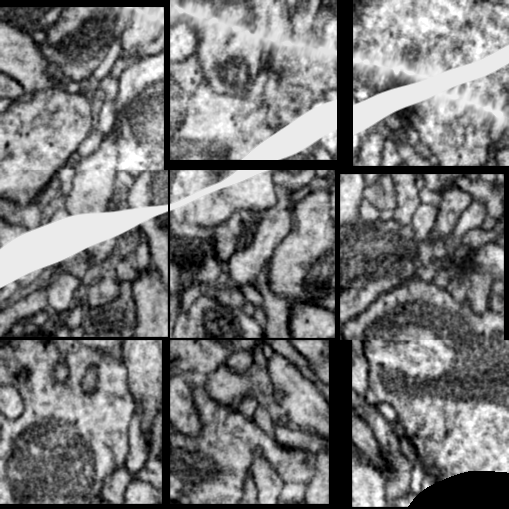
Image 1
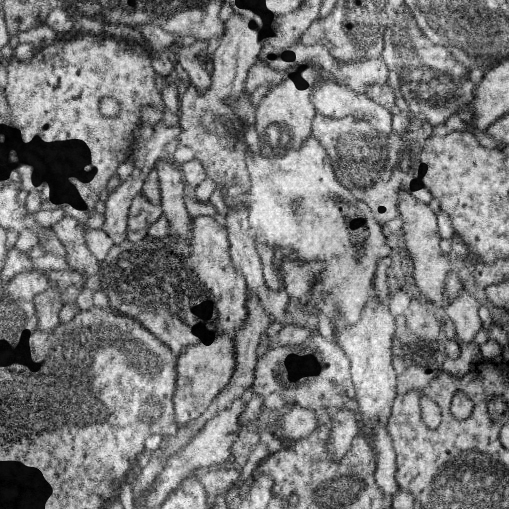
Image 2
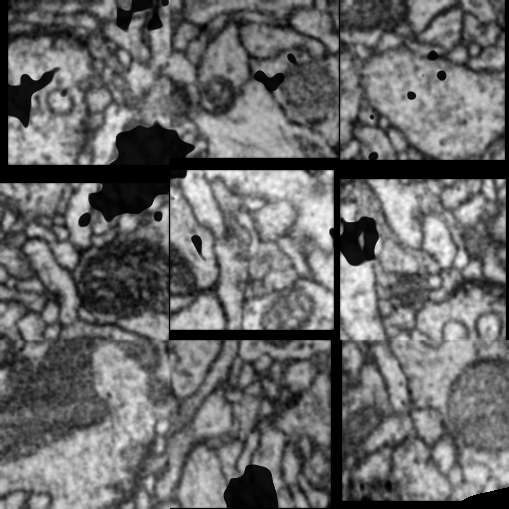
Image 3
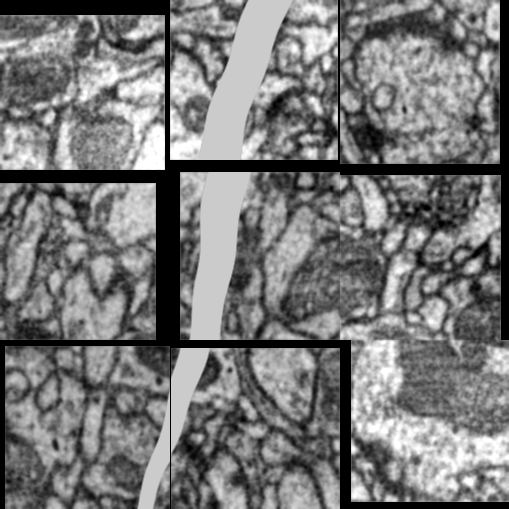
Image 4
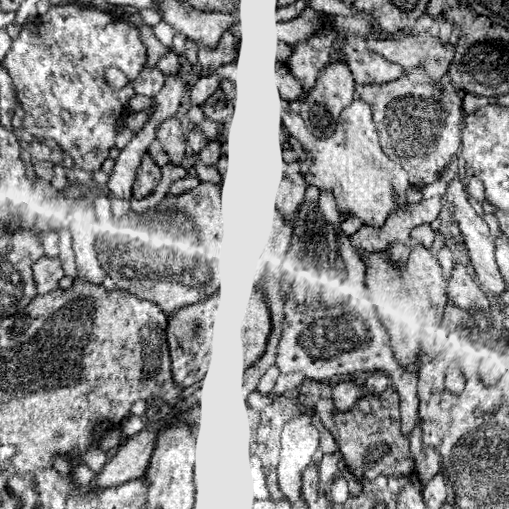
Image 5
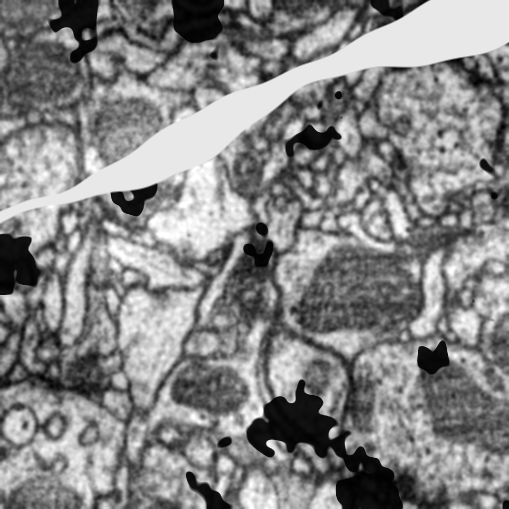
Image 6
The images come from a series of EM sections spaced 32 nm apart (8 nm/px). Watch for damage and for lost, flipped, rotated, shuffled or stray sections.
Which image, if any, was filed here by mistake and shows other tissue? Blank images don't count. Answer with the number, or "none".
none

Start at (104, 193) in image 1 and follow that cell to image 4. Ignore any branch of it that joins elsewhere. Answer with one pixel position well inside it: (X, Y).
(21, 256)

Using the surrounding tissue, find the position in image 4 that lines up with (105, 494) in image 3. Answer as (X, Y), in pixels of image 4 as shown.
(410, 486)

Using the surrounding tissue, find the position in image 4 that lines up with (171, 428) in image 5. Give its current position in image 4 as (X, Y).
(305, 464)

